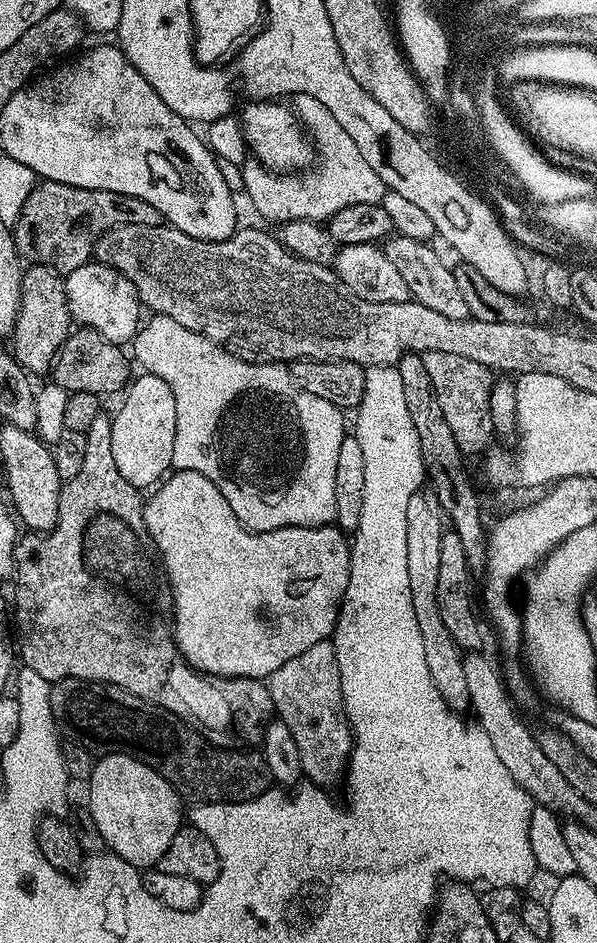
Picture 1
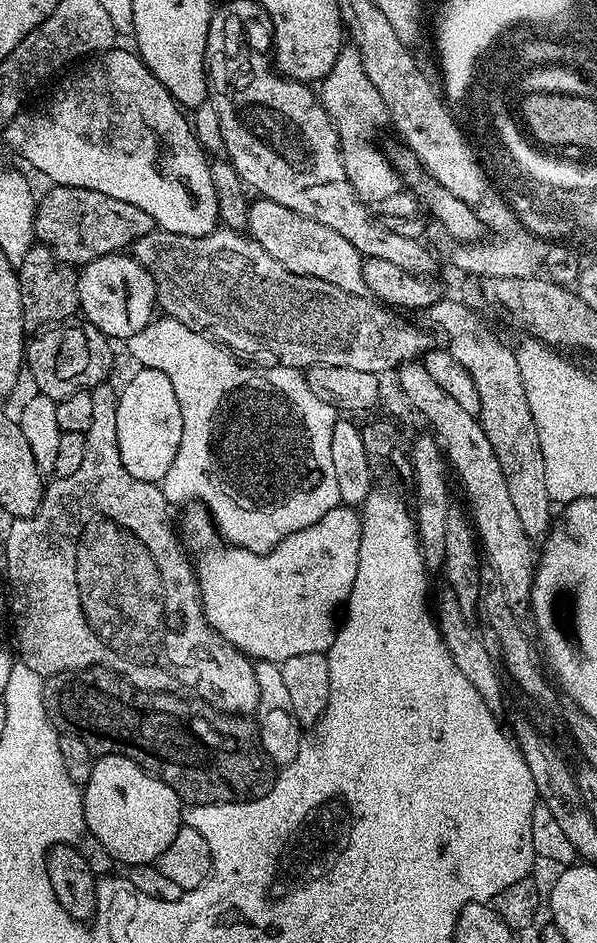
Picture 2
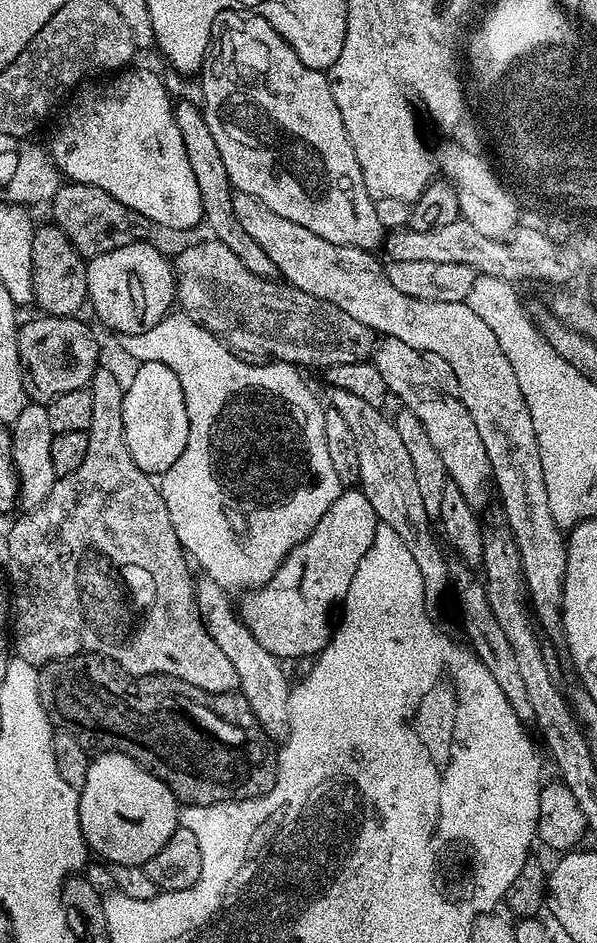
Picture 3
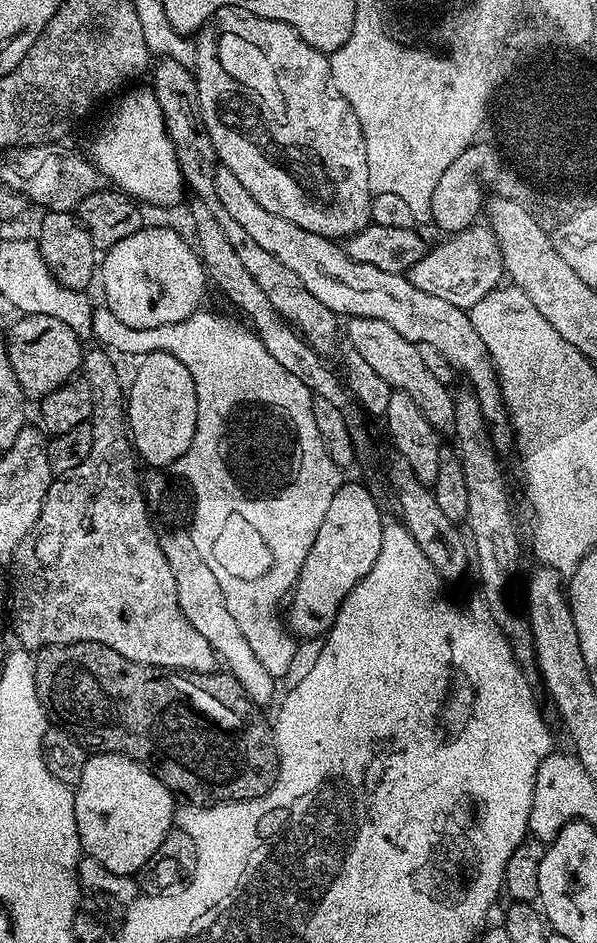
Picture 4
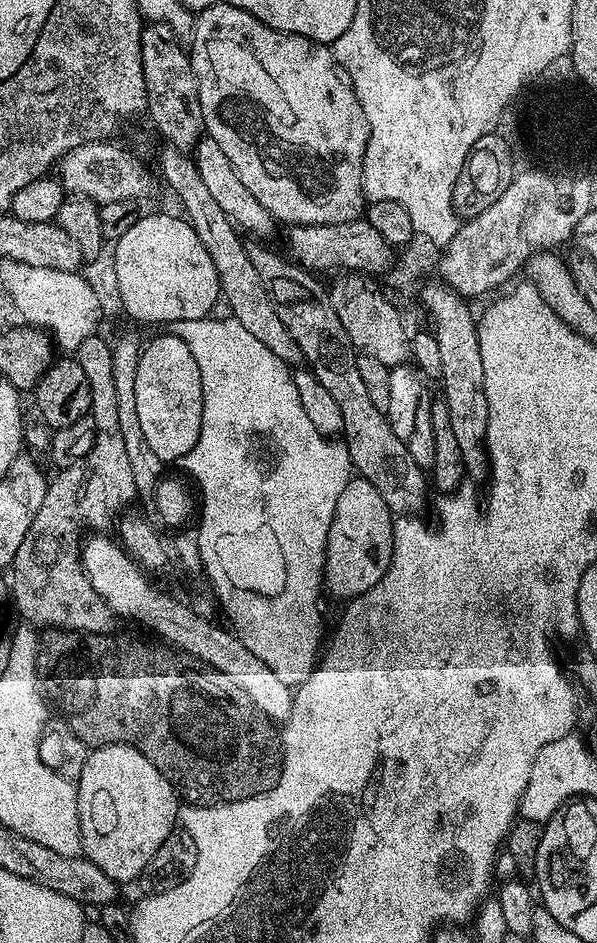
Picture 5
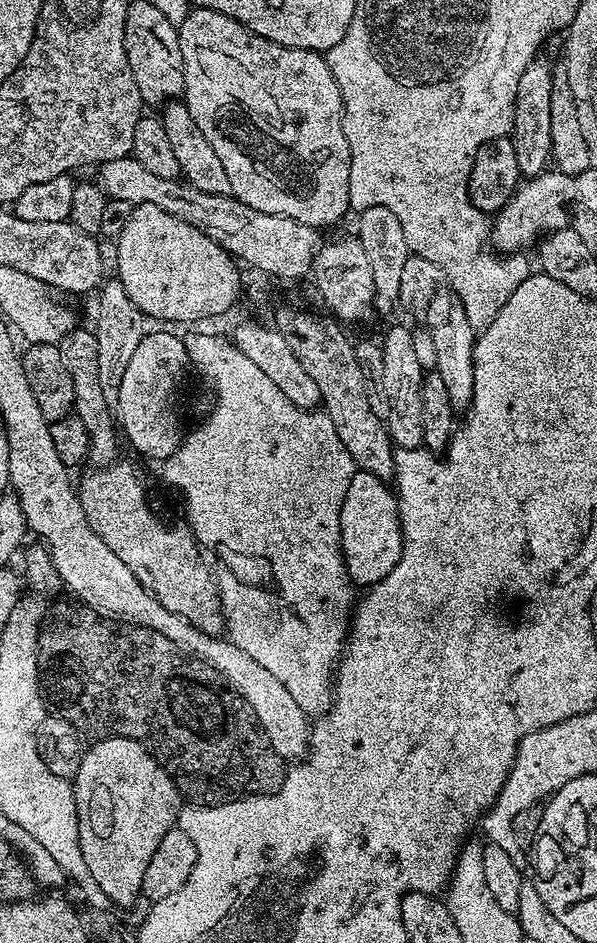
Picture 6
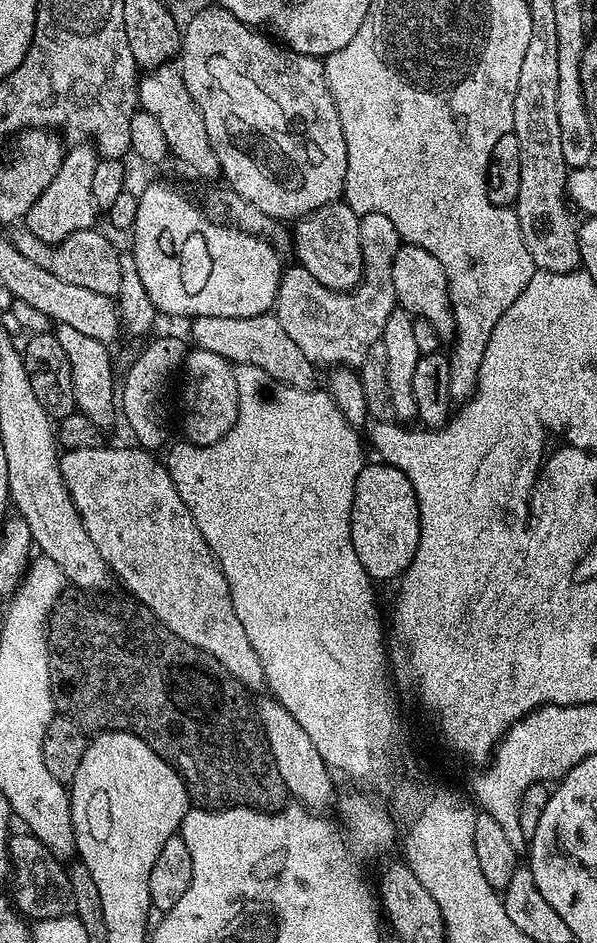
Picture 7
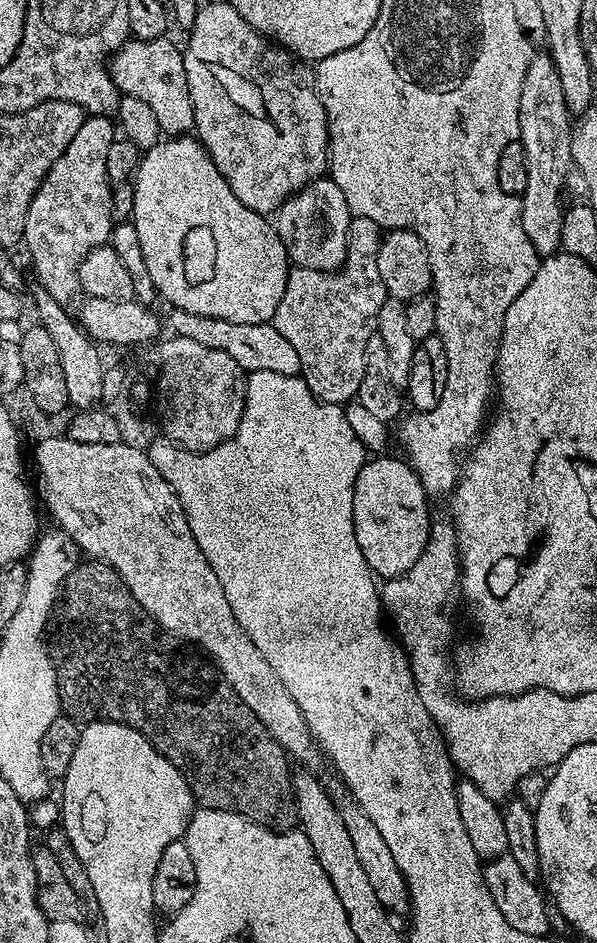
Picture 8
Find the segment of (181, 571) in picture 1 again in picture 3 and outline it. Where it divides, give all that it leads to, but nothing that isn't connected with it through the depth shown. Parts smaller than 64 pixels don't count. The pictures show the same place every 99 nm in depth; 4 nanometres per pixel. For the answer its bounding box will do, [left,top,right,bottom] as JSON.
[238,486,378,661]

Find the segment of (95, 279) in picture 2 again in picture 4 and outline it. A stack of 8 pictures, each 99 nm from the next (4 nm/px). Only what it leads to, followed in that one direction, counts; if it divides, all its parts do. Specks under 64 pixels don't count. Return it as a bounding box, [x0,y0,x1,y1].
[98,226,210,330]

